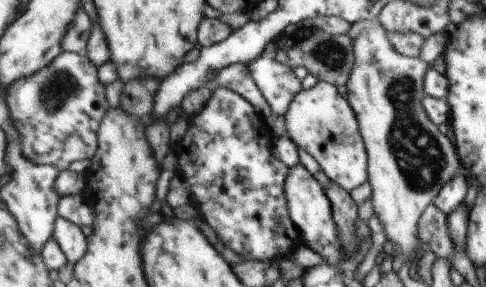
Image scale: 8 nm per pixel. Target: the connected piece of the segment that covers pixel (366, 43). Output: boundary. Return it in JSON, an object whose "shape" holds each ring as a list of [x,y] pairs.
{"shape":[[[360,20],[352,24],[348,35],[354,41],[356,63],[347,84],[347,98],[357,113],[360,131],[366,141],[373,214],[384,225],[387,240],[398,245],[397,255],[401,253],[414,262],[423,251],[418,237],[419,221],[425,209],[438,198],[441,189],[458,175],[463,164],[452,136],[439,130],[423,104],[427,96],[424,80],[431,64],[396,51],[388,37],[388,30],[380,20]]]}

